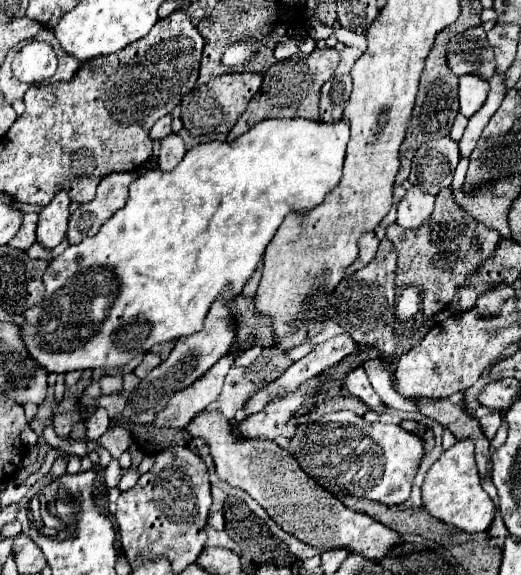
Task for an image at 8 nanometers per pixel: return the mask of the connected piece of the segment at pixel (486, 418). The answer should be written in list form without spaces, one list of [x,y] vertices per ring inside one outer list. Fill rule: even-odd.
[[[480,406],[472,416],[480,422],[484,436],[486,436],[488,440],[492,440],[492,438],[496,436],[496,430],[498,430],[500,424],[502,424],[502,414],[500,414],[500,410]]]

